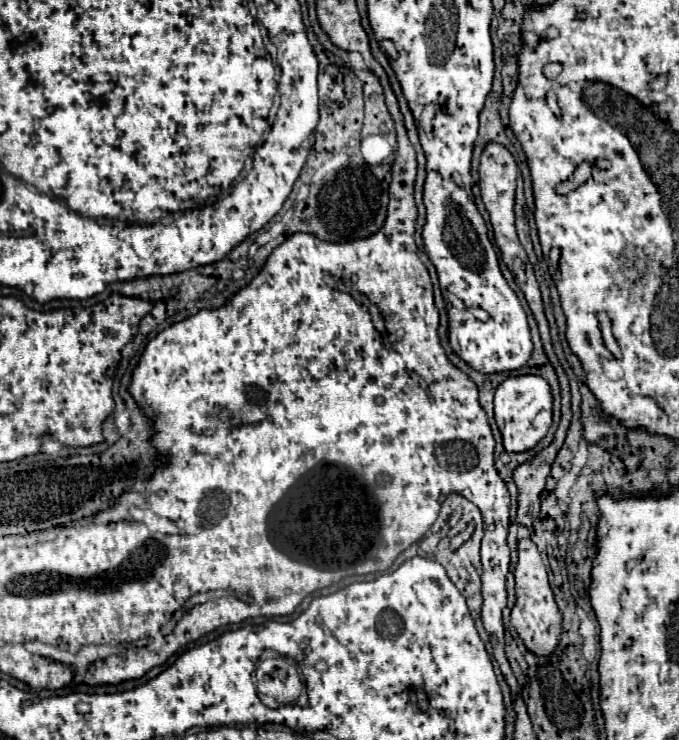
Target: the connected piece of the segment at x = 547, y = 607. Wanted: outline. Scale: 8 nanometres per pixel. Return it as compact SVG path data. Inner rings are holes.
M530 538L518 540L518 564L514 570L514 578L516 578L516 604L510 614L510 624L514 626L514 630L518 632L518 636L522 638L522 642L530 652L534 652L536 656L548 656L560 642L562 616L554 602L554 594L548 584L548 574L542 556Z

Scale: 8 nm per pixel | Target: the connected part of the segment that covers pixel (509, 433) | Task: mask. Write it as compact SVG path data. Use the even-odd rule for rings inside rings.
M512 376L506 378L494 396L494 420L502 434L506 452L524 452L534 448L548 432L552 424L552 392L540 376Z

